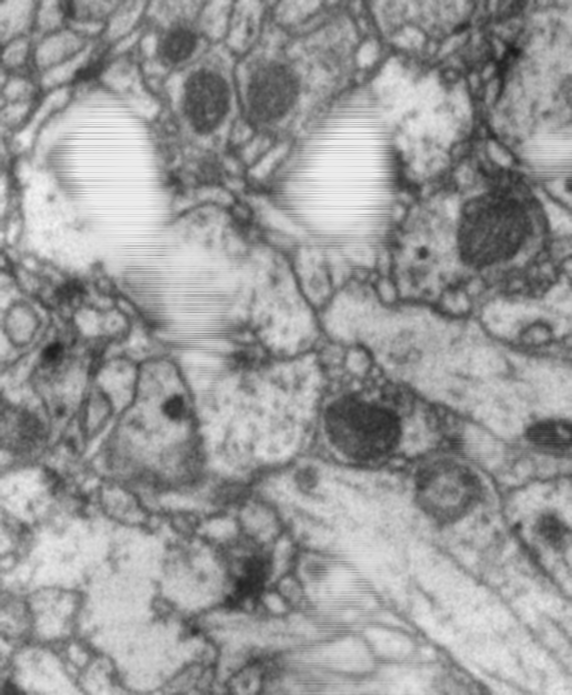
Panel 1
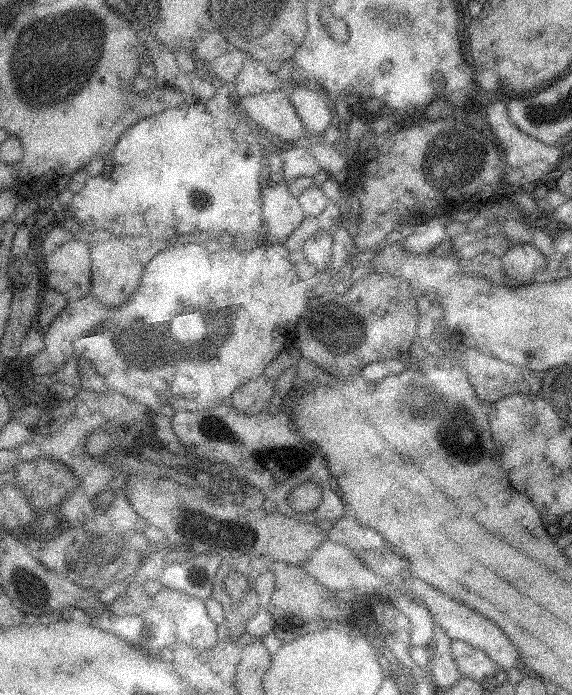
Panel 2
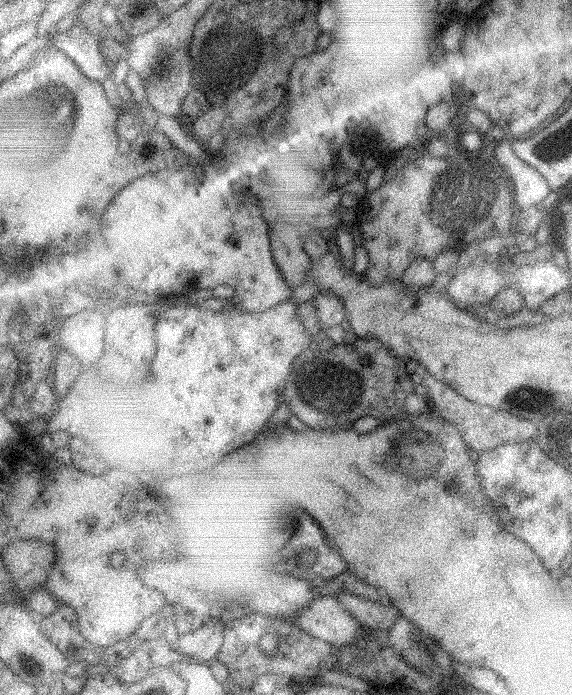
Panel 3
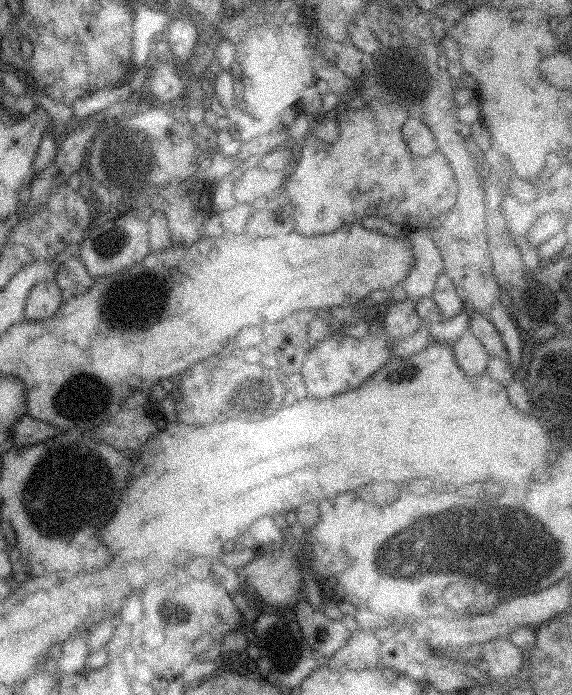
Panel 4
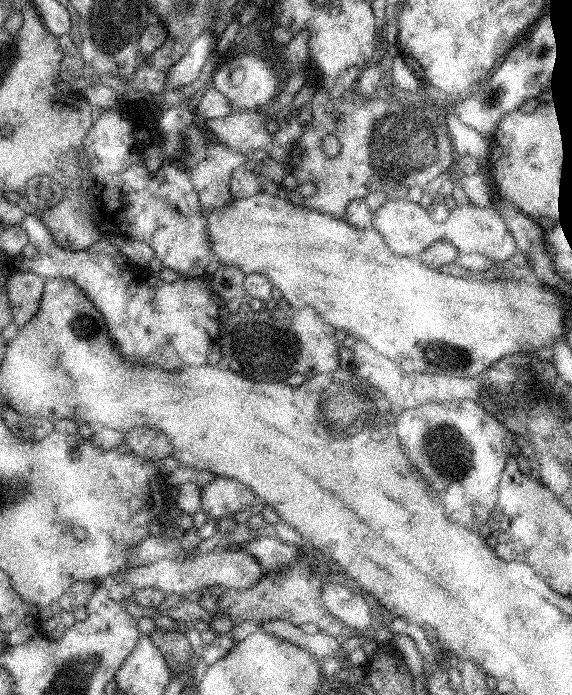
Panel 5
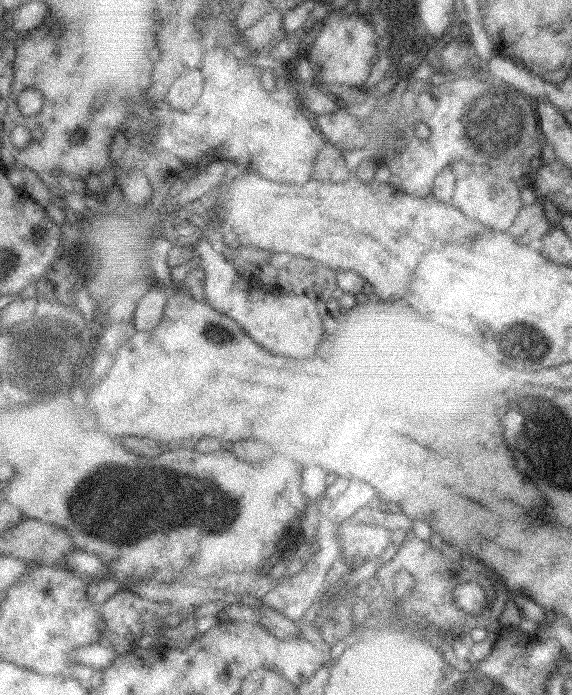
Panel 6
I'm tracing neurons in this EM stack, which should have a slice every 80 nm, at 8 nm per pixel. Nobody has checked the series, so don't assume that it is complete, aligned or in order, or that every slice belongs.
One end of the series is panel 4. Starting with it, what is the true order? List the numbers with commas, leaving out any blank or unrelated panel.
4, 6, 5, 1, 3, 2

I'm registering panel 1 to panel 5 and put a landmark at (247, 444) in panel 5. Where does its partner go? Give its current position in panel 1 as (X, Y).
(349, 526)

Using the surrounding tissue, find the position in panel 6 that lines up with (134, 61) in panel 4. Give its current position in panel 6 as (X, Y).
(490, 25)

